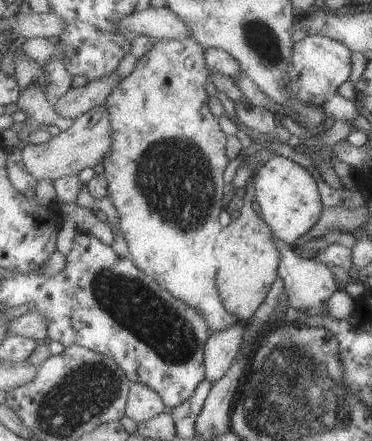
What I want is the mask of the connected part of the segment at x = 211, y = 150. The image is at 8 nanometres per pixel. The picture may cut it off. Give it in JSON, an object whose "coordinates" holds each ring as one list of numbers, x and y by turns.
{"coordinates":[[190,37,186,40,157,40,156,44,145,52,142,56,137,58,134,69,128,76,114,84,114,88,110,90,110,94,104,100,104,108,108,112,110,119,110,152,106,152,106,156,101,161,103,163,103,176,106,180,107,197,112,202,112,206,116,211,116,224,118,230,126,241,128,247,128,257,134,264,146,274,155,280,162,288,166,289,174,298,182,300,186,306,202,312,202,318,206,320,207,328,211,332,228,328,232,324,236,324,238,320,234,318,230,312,226,312,222,301,218,296,216,290,216,272,218,271,218,262,216,262,213,246,221,226,218,223,218,214,222,210,222,172,228,162,225,153,226,137,220,127,218,126,217,118,211,114,208,108,208,94,204,90,205,82,207,82,209,70,207,69,203,48,194,42]]}

